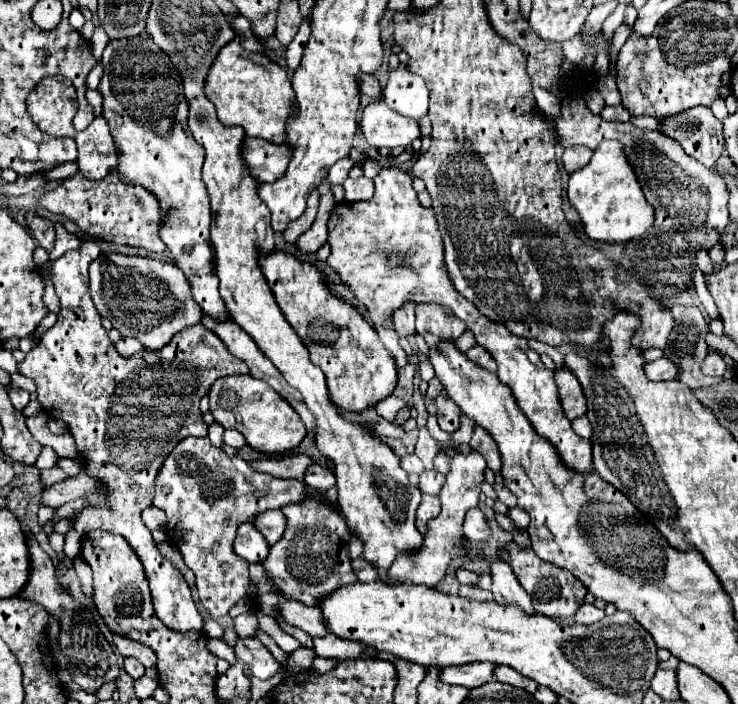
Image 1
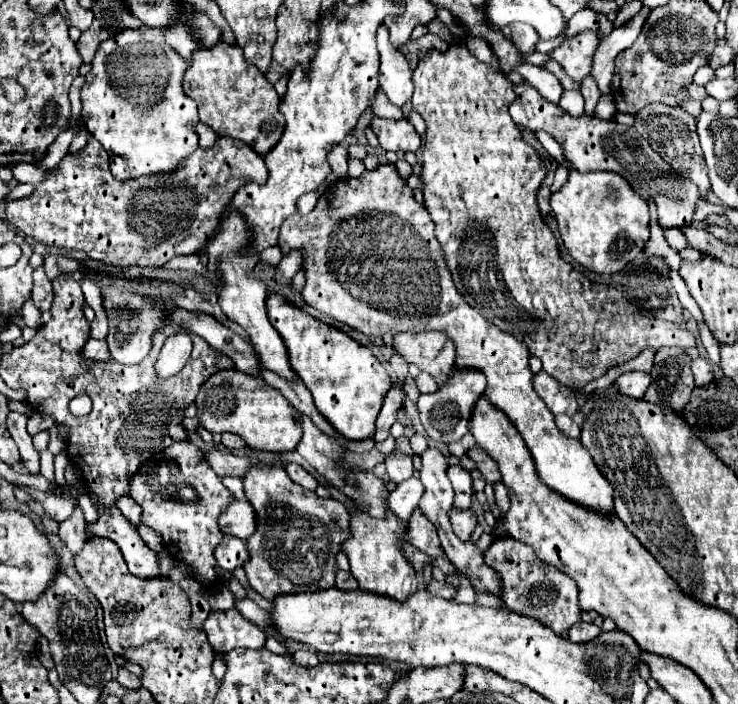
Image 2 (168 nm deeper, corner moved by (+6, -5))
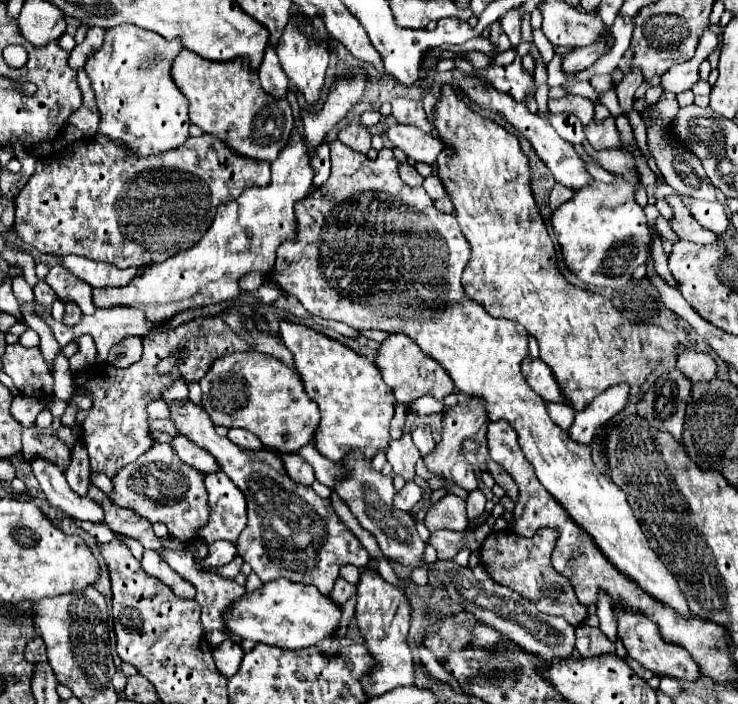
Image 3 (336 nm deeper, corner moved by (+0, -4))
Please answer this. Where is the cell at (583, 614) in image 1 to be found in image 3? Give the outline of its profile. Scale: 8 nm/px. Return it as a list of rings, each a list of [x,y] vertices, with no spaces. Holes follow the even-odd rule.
[[[586,624],[576,628],[576,650],[582,658],[594,658],[598,654],[616,654],[616,646],[604,636],[604,632]]]

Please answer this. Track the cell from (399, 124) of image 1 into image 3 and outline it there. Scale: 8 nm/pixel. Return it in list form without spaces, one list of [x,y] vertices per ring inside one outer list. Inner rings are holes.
[[[392,124],[388,128],[388,138],[392,142],[392,146],[404,150],[408,154],[408,158],[412,158],[414,162],[424,162],[424,164],[436,164],[440,154],[454,154],[454,150],[450,150],[450,146],[446,146],[440,138],[422,132],[416,126],[404,126],[404,124]]]

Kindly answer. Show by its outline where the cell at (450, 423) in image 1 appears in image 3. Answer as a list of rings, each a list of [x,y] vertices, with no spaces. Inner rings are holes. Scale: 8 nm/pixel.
[[[468,398],[464,404],[458,404],[454,406],[448,414],[444,414],[442,418],[442,424],[444,424],[444,432],[442,432],[442,440],[436,444],[436,448],[426,454],[422,460],[424,460],[424,466],[436,474],[436,476],[444,476],[448,480],[452,480],[454,484],[466,488],[466,490],[476,490],[478,488],[478,480],[476,480],[476,474],[474,474],[474,468],[466,462],[466,458],[462,456],[462,442],[466,438],[472,438],[480,426],[486,422],[486,410],[484,410],[484,404],[478,400],[478,398]]]

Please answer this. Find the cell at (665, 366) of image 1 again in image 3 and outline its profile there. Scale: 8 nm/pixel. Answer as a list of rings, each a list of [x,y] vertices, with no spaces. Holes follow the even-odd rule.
[[[628,384],[608,388],[606,392],[596,396],[586,410],[576,412],[574,424],[568,428],[568,436],[574,442],[590,444],[594,440],[596,428],[606,424],[616,412],[620,412],[626,406],[628,398]]]

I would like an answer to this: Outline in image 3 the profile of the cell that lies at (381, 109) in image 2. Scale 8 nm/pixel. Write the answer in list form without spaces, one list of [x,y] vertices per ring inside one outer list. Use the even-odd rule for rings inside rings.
[[[404,96],[394,98],[392,100],[392,116],[400,124],[414,124],[414,126],[422,128],[424,132],[432,132],[432,124],[426,118],[424,106],[416,98],[404,98]]]

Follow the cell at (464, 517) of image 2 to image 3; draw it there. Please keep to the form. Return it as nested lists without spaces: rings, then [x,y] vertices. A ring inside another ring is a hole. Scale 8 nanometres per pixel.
[[[444,494],[424,518],[424,524],[430,532],[438,530],[466,530],[468,516],[466,516],[466,502],[456,494]]]

